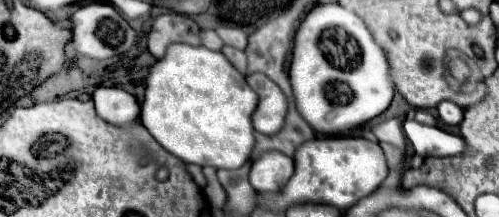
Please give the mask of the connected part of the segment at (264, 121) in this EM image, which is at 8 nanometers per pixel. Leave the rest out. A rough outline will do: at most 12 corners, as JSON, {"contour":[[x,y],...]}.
{"contour":[[263,73],[245,77],[259,95],[253,129],[273,135],[283,127],[287,99]]}

